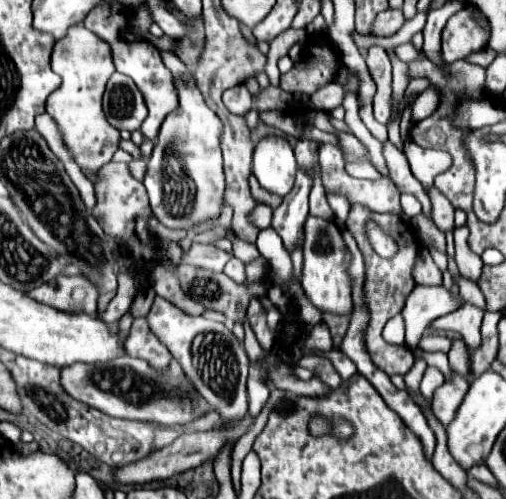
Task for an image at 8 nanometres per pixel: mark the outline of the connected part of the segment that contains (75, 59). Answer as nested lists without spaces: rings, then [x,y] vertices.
[[[83,25],[71,27],[63,39],[59,39],[53,47],[51,67],[57,75],[61,75],[63,83],[57,91],[53,91],[47,99],[47,113],[57,121],[63,141],[67,149],[73,153],[73,159],[83,171],[99,171],[105,163],[111,161],[117,151],[119,131],[111,127],[101,109],[101,97],[105,91],[107,79],[115,73],[109,45],[101,41],[95,33],[85,29]]]

